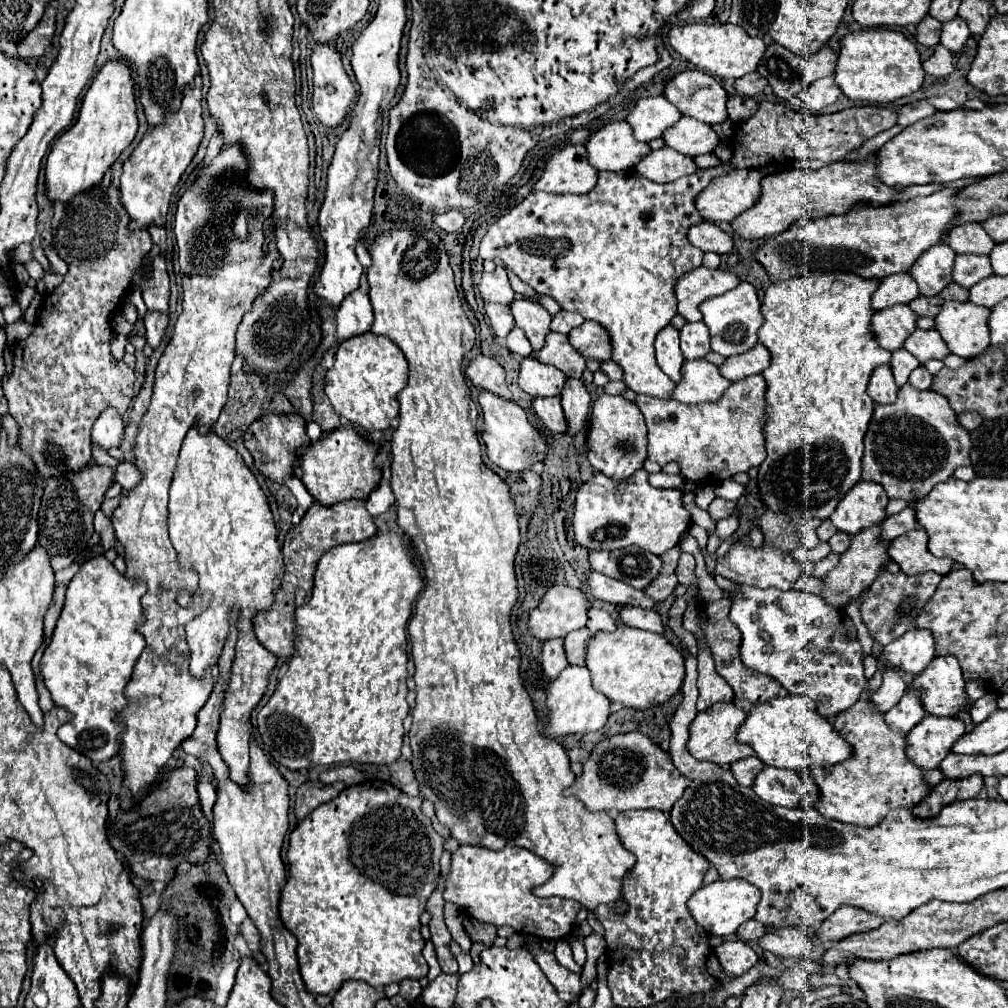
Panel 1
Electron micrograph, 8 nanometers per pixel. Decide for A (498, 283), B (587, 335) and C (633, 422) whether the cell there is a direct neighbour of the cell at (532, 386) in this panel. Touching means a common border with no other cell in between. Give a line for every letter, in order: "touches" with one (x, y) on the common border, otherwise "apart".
A: apart
B: apart
C: apart

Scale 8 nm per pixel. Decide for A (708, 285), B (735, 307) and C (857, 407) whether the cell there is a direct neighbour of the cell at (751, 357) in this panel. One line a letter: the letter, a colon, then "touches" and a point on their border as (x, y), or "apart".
A: apart
B: touches (743, 352)
C: touches (769, 356)

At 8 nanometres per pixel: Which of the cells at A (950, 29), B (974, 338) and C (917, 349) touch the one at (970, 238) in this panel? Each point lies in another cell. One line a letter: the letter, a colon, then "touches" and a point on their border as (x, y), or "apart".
A: apart
B: apart
C: apart

